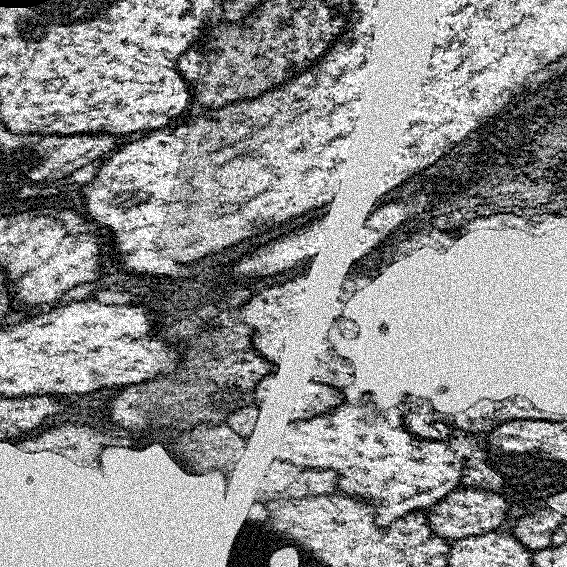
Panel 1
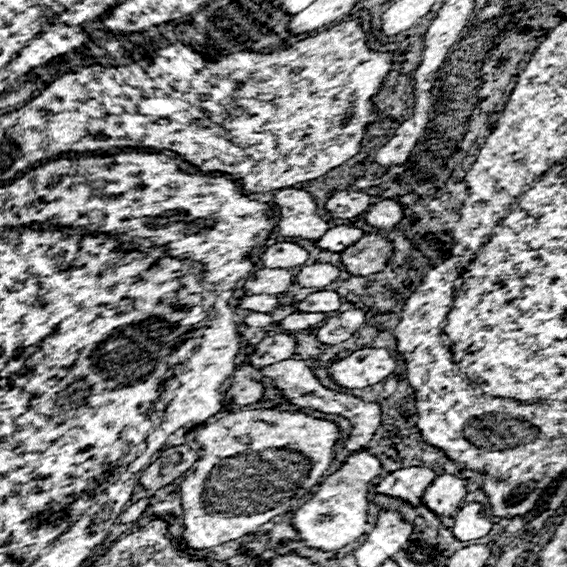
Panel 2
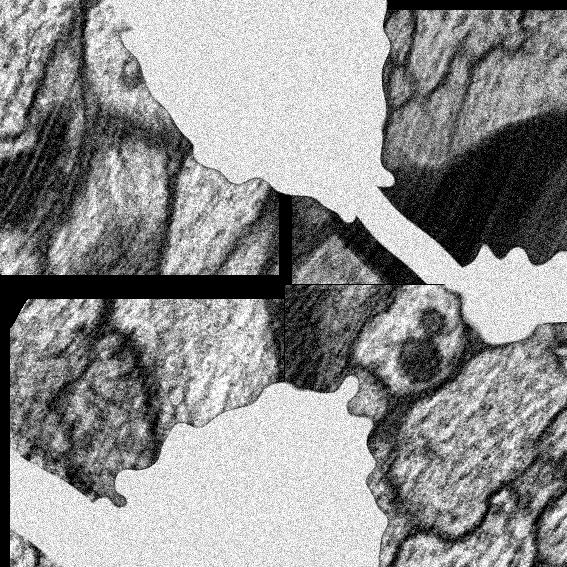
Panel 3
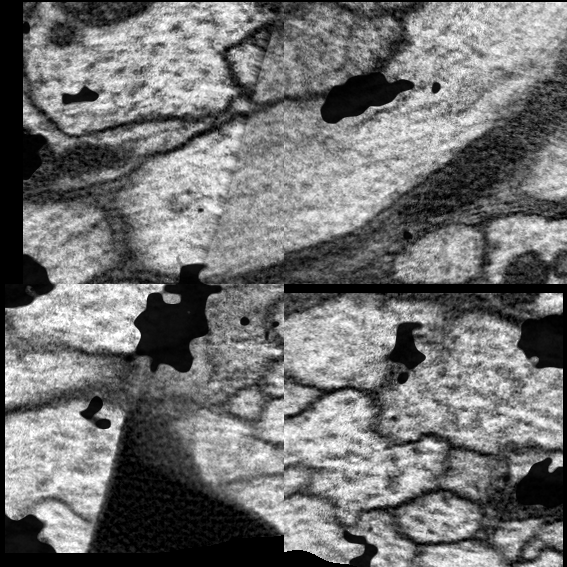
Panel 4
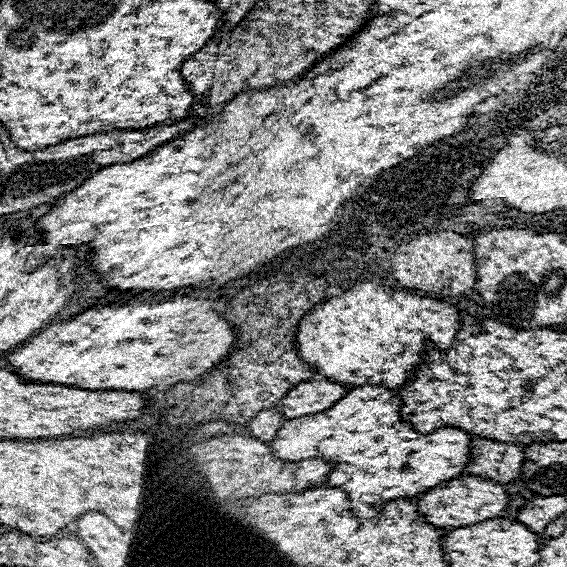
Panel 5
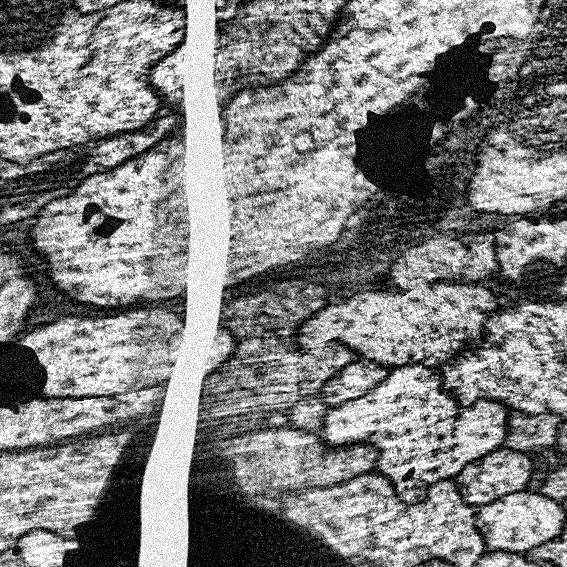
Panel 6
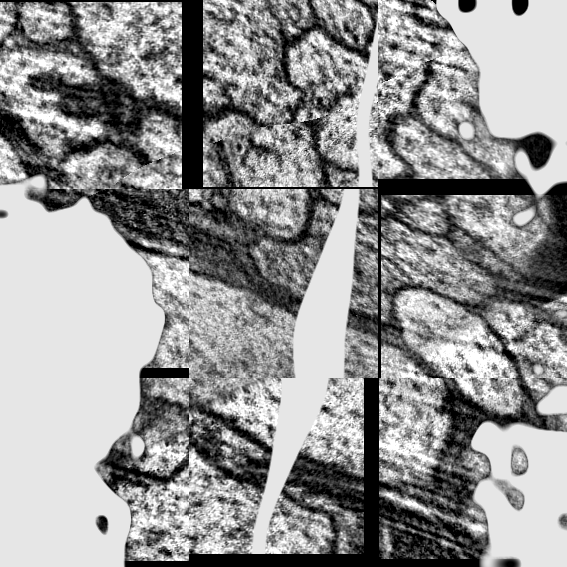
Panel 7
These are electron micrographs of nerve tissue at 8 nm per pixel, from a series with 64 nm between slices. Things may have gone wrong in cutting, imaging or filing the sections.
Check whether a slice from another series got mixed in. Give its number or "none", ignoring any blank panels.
2

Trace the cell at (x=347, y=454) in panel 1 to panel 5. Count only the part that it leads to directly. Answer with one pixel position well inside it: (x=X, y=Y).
(x=381, y=462)

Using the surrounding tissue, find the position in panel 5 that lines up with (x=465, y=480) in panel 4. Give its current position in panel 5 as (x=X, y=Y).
(x=485, y=466)

